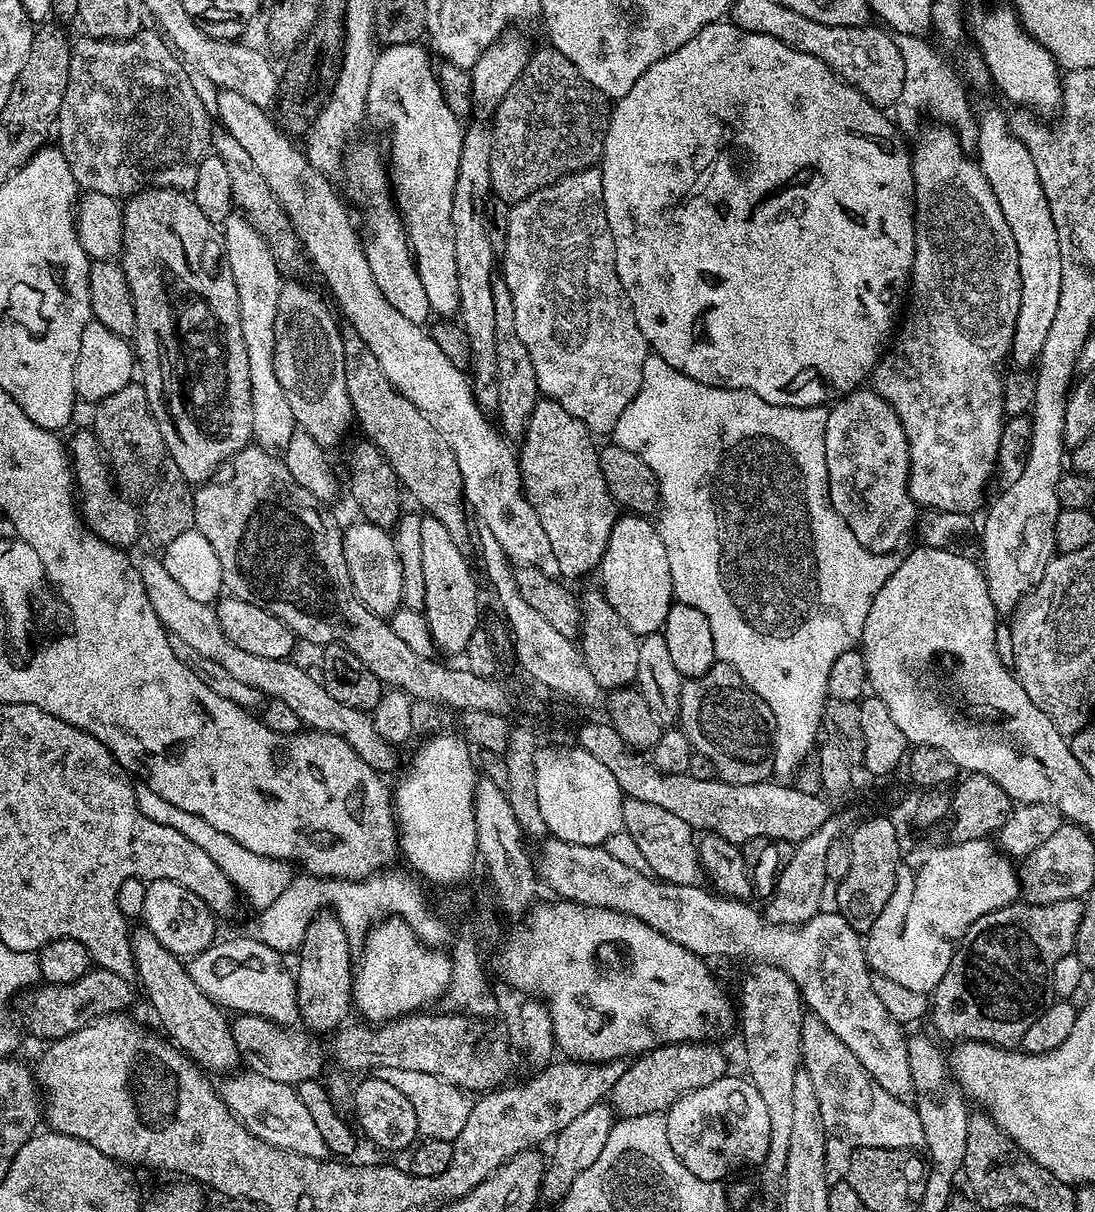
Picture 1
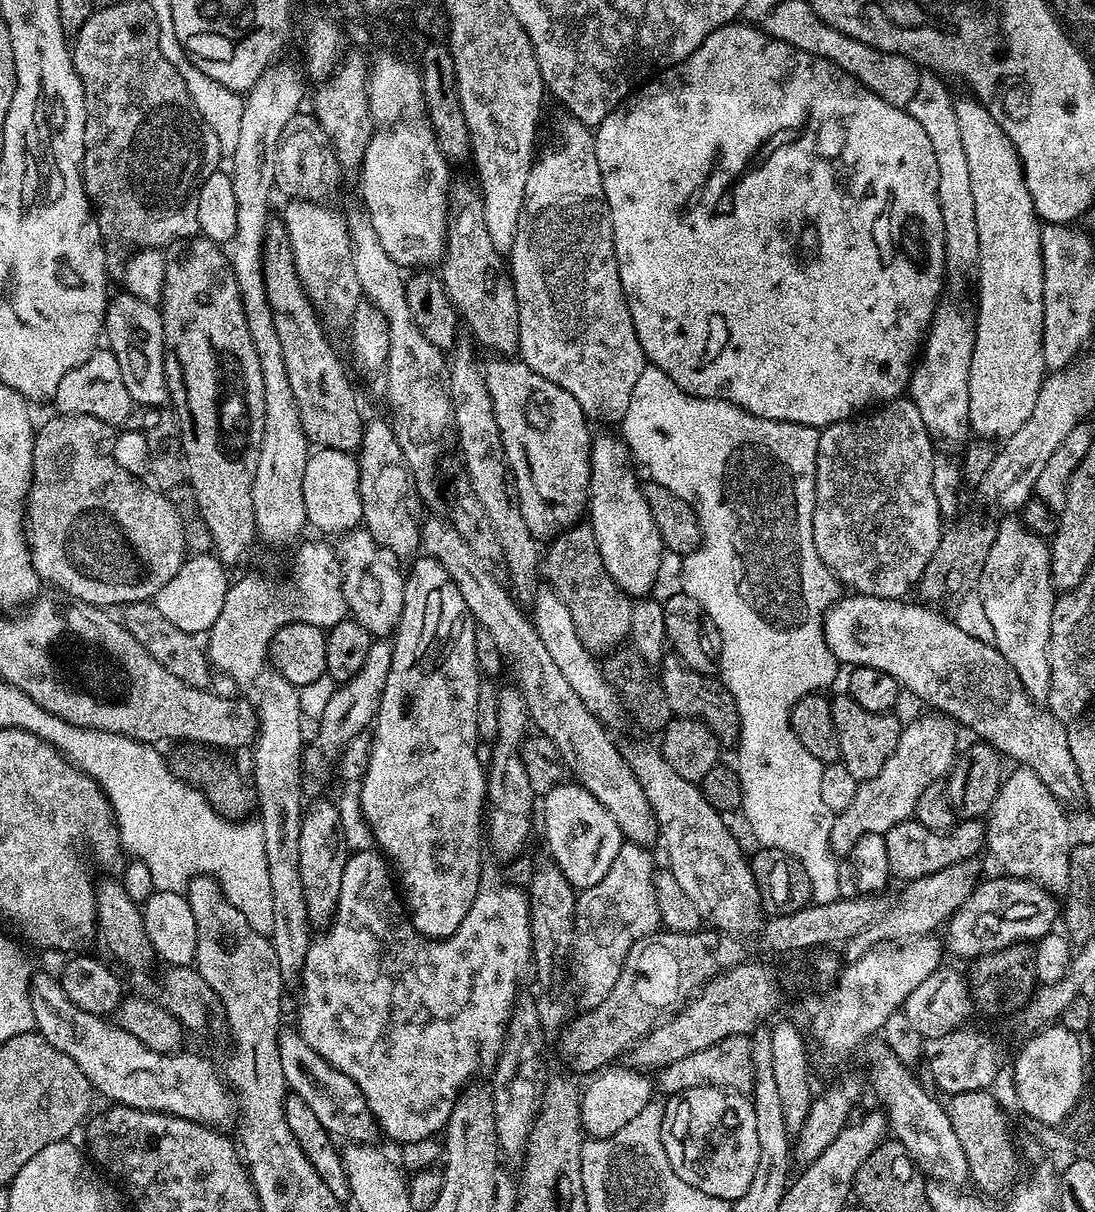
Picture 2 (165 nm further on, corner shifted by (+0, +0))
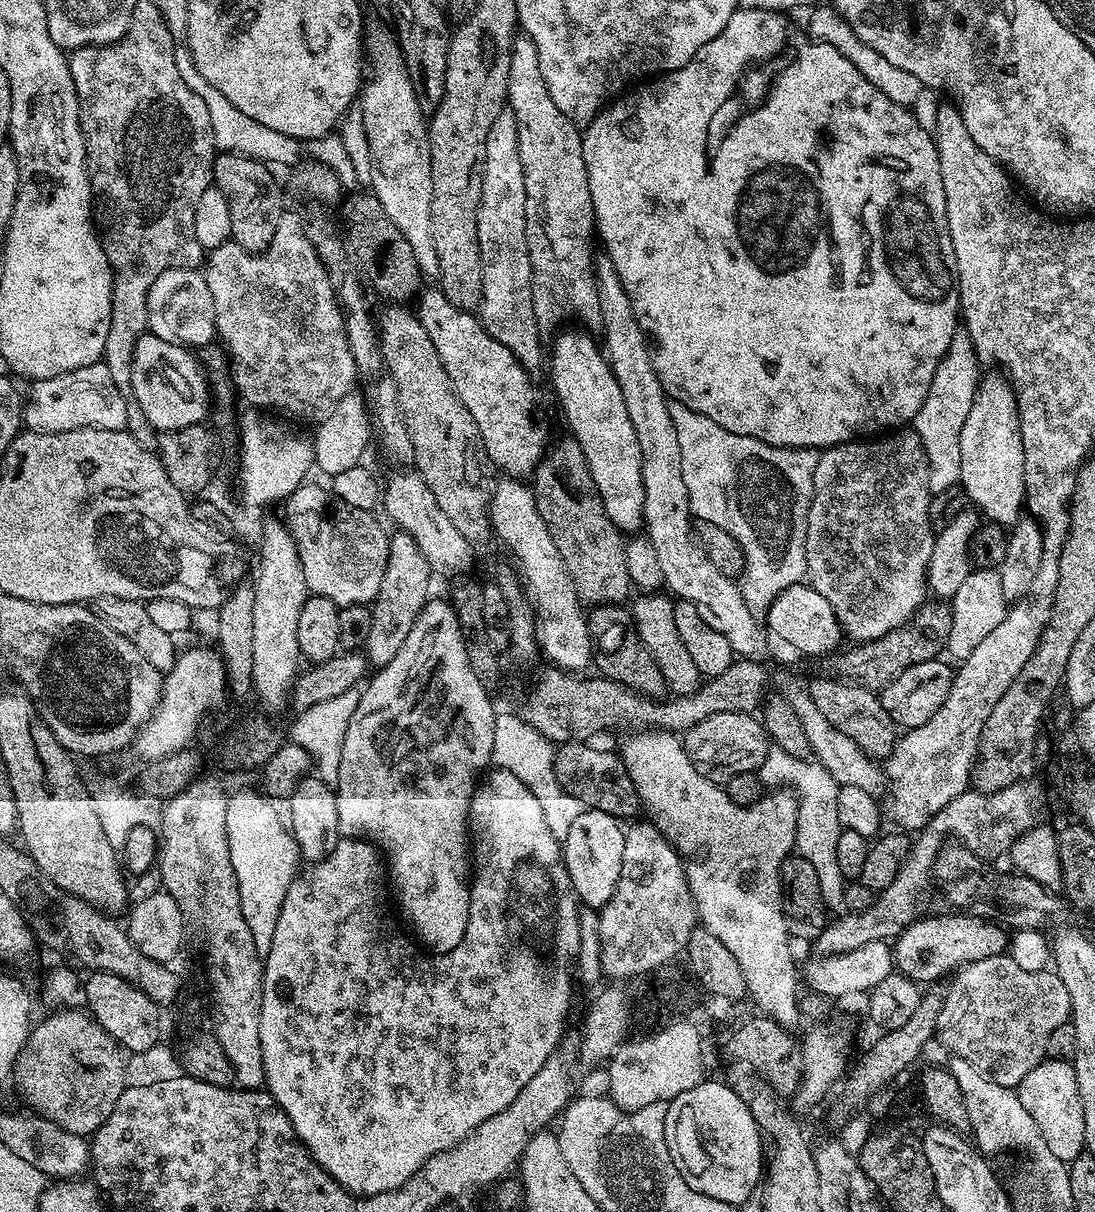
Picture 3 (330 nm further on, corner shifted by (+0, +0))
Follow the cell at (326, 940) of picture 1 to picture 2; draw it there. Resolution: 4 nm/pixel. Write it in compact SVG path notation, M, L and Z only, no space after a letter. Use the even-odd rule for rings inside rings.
M320 800L317 804L307 805L302 818L298 855L302 866L302 891L306 894L306 914L313 929L323 930L332 923L336 913L338 896L342 894L342 870L350 855L339 810L332 800Z

